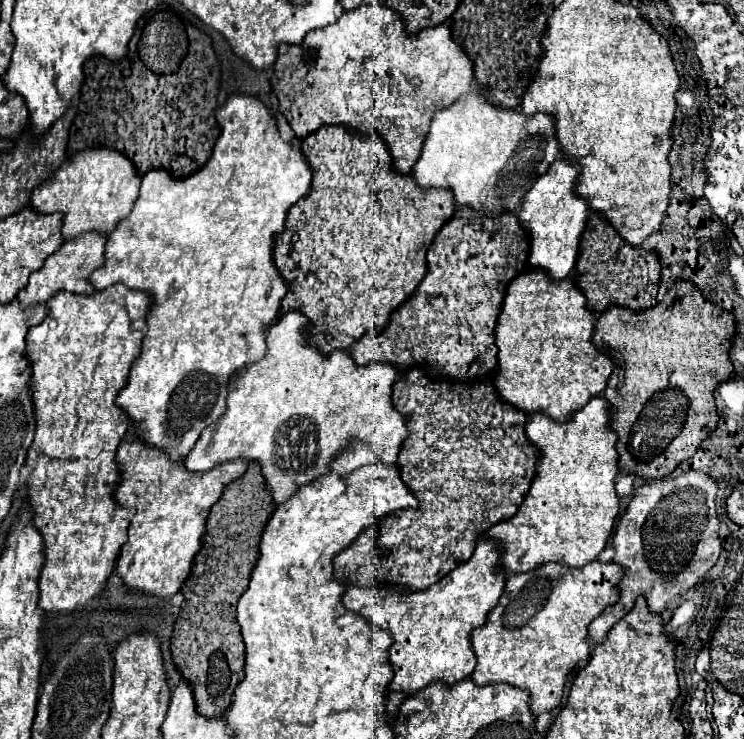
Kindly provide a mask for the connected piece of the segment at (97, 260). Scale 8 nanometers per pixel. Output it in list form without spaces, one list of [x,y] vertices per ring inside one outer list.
[[[82,234],[72,242],[64,242],[60,246],[60,250],[54,252],[38,272],[32,272],[28,286],[18,292],[20,306],[28,308],[28,306],[46,304],[60,290],[90,296],[94,292],[94,288],[88,282],[88,276],[104,264],[104,244],[106,244],[106,238],[102,234]]]

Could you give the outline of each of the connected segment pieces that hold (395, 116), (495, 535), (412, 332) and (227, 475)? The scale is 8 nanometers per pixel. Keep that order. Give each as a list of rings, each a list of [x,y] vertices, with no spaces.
[[[362,4],[350,12],[344,12],[332,26],[308,32],[302,44],[280,44],[270,84],[272,94],[278,98],[280,112],[292,126],[296,138],[306,138],[320,126],[328,124],[342,124],[344,128],[366,136],[380,134],[394,160],[396,172],[408,176],[420,158],[422,142],[428,134],[432,116],[438,110],[452,106],[458,96],[466,94],[472,88],[472,80],[472,62],[452,40],[448,26],[440,24],[410,36],[404,32],[398,12],[376,4]]]
[[[600,396],[592,398],[574,418],[558,424],[544,414],[534,414],[526,424],[526,438],[538,450],[536,476],[530,490],[510,520],[486,532],[500,550],[504,574],[530,572],[548,562],[562,562],[568,568],[582,568],[604,550],[618,516],[614,478],[618,474],[618,436],[608,426],[610,406]]]
[[[458,210],[444,228],[436,234],[432,246],[428,248],[428,272],[416,292],[400,304],[380,332],[366,332],[352,348],[350,356],[358,366],[368,366],[372,362],[386,362],[396,364],[398,374],[406,370],[420,368],[428,372],[434,380],[458,380],[470,382],[472,376],[488,376],[496,370],[498,364],[498,348],[494,344],[494,326],[500,314],[506,286],[526,270],[528,258],[528,234],[518,224],[518,218],[512,214],[502,214],[500,218],[492,218],[490,214],[480,214],[474,210]]]
[[[128,438],[122,440],[116,454],[120,480],[114,488],[114,500],[132,510],[128,542],[120,550],[116,574],[128,590],[156,598],[174,598],[190,574],[192,560],[202,546],[206,518],[210,508],[222,496],[222,490],[246,472],[244,462],[226,462],[206,474],[192,474],[182,464],[174,464],[160,450],[148,448]]]

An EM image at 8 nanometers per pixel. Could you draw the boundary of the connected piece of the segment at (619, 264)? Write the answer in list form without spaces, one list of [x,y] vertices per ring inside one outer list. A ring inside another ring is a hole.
[[[590,214],[586,228],[580,238],[578,260],[574,284],[586,296],[586,308],[590,312],[602,314],[612,306],[622,306],[628,310],[646,310],[656,306],[660,278],[660,262],[656,252],[628,246],[616,230],[598,214]]]

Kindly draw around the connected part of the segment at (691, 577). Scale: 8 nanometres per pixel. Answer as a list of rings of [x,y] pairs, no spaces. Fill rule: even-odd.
[[[698,470],[674,478],[648,480],[648,484],[636,488],[612,538],[612,562],[620,564],[624,570],[624,578],[618,582],[620,598],[588,626],[590,648],[604,642],[608,630],[632,610],[638,596],[644,596],[648,608],[654,614],[660,614],[674,596],[696,586],[698,580],[716,564],[722,552],[714,504],[716,490],[716,484]]]

